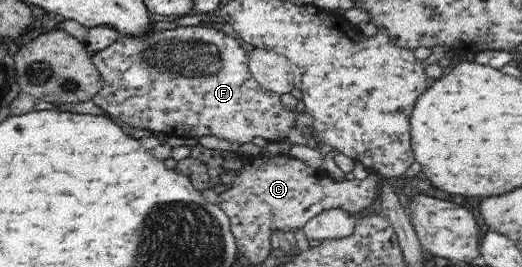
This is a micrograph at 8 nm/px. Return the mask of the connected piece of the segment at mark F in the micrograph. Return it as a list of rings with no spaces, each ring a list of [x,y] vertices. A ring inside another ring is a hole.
[[[169,25],[160,26],[157,30],[150,31],[148,35],[142,35],[137,37],[136,35],[123,35],[118,40],[113,41],[109,46],[106,46],[103,50],[96,50],[94,53],[90,53],[90,57],[93,59],[93,63],[97,66],[97,70],[100,72],[102,78],[104,78],[104,85],[102,89],[93,97],[94,105],[98,106],[102,111],[108,113],[114,117],[118,117],[128,123],[132,127],[139,127],[140,129],[147,129],[151,131],[162,132],[167,135],[176,137],[216,137],[216,139],[224,139],[224,141],[231,141],[236,145],[244,145],[244,143],[250,143],[260,137],[265,139],[269,143],[286,143],[290,147],[310,147],[325,152],[327,149],[326,143],[323,143],[318,130],[314,126],[300,126],[298,125],[298,109],[289,109],[284,106],[281,101],[281,94],[265,90],[251,75],[249,68],[249,59],[251,54],[242,48],[242,45],[237,41],[235,35],[226,35],[217,28],[208,28],[205,25],[199,25],[197,27],[173,27]],[[315,137],[315,142],[318,146],[312,145],[310,139]]]

